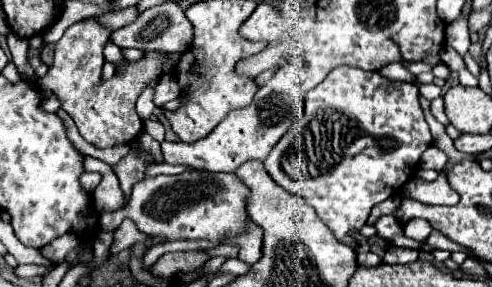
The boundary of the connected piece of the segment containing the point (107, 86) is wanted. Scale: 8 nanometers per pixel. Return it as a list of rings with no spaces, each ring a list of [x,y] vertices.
[[[93,20],[75,22],[55,44],[55,60],[48,72],[37,80],[42,90],[50,90],[61,100],[61,108],[75,120],[79,134],[95,148],[129,144],[141,136],[143,120],[135,110],[135,102],[151,82],[161,78],[167,62],[171,62],[171,68],[175,68],[179,66],[181,58],[178,53],[147,52],[138,61],[125,61],[113,78],[101,80],[101,70],[105,64],[103,46],[107,36],[109,28],[103,28]]]

